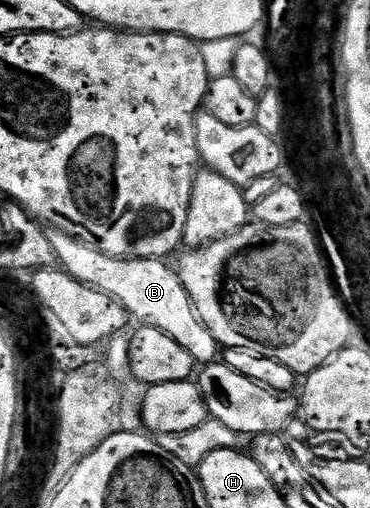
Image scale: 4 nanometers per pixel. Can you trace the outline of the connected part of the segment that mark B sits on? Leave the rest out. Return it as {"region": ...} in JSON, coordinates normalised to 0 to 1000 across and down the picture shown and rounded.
{"region":[[[181,459],[151,463],[159,465],[146,465],[143,470],[149,506],[168,531],[186,535],[200,549],[303,581],[343,610],[357,630],[378,628],[373,632],[378,638],[405,640],[457,656],[457,663],[468,663],[495,687],[511,687],[530,717],[557,719],[595,705],[592,673],[576,663],[576,656],[565,656],[565,648],[527,614],[522,593],[495,567],[481,539],[465,528],[459,533],[443,512],[368,506],[330,510],[314,502],[286,502],[276,486],[249,482],[222,469],[195,467]]]}

